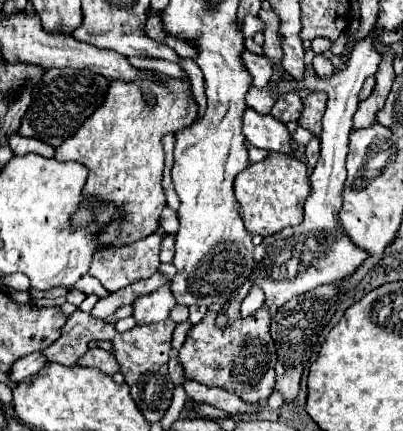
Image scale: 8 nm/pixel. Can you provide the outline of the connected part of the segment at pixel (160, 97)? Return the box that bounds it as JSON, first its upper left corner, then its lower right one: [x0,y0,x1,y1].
[56,77,198,249]

